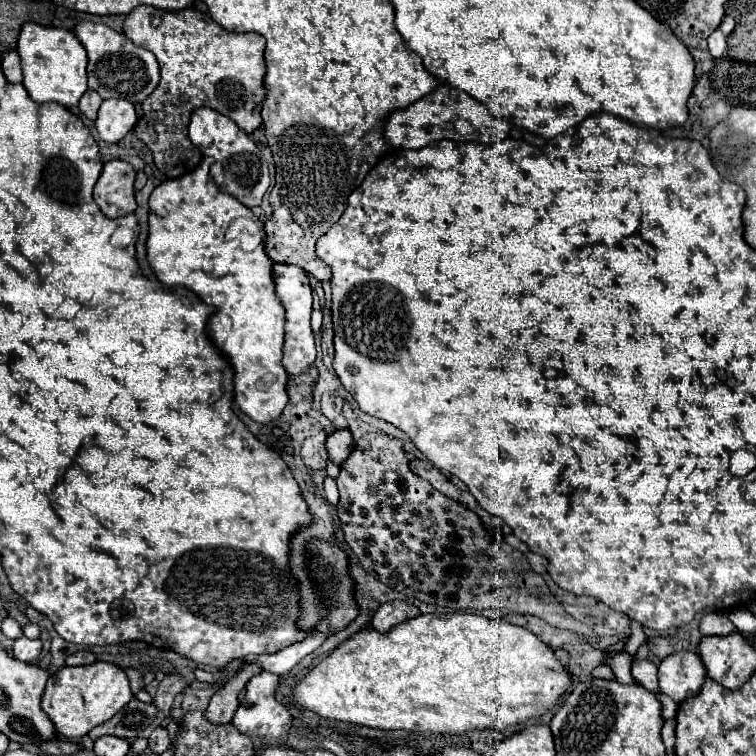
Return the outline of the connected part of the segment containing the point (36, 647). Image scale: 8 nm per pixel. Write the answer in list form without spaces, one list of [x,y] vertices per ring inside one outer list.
[[[20,636],[14,640],[14,646],[12,646],[12,654],[14,658],[18,660],[24,660],[24,662],[34,662],[40,654],[40,648],[42,648],[42,642],[40,640],[30,640],[26,636]]]

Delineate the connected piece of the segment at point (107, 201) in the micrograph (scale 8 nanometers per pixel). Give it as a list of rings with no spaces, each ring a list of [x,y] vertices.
[[[110,160],[104,164],[102,176],[94,186],[94,200],[108,218],[126,216],[136,210],[134,200],[136,170],[124,160]]]

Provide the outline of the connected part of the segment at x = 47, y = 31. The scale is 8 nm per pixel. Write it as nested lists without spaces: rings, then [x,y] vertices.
[[[24,24],[18,38],[18,54],[22,60],[24,72],[24,86],[34,102],[60,102],[66,108],[78,104],[80,96],[86,92],[86,50],[74,32],[54,26],[38,26],[38,24]]]

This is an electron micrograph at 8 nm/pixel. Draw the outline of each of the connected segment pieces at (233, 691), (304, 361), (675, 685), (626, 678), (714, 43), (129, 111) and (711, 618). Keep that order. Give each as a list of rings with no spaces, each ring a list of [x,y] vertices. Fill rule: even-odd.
[[[256,662],[244,664],[244,668],[232,680],[228,680],[220,690],[216,690],[213,694],[205,711],[206,718],[213,724],[230,723],[238,708],[238,692],[242,688],[246,688],[250,678],[256,676],[260,670],[262,670],[262,666]]]
[[[274,264],[276,294],[286,308],[286,344],[284,344],[284,368],[288,374],[304,372],[316,360],[314,334],[310,328],[312,314],[312,288],[308,284],[308,274],[294,264]]]
[[[694,652],[670,654],[658,668],[660,690],[674,702],[684,702],[700,692],[706,680],[706,668]]]
[[[614,652],[612,658],[610,658],[610,668],[614,670],[616,674],[616,680],[620,684],[634,684],[636,680],[632,678],[630,674],[630,662],[632,662],[632,656],[628,656],[626,652]]]
[[[720,30],[712,32],[708,38],[708,46],[710,46],[710,52],[714,58],[722,58],[726,54],[726,36]]]
[[[110,98],[104,100],[100,110],[98,110],[98,118],[96,118],[96,130],[98,136],[108,142],[120,142],[136,124],[136,110],[130,102],[120,100],[120,98]]]
[[[710,612],[710,614],[704,614],[702,624],[700,624],[700,632],[706,636],[726,636],[726,634],[738,632],[738,630],[728,620],[728,616],[724,616],[722,612]]]

